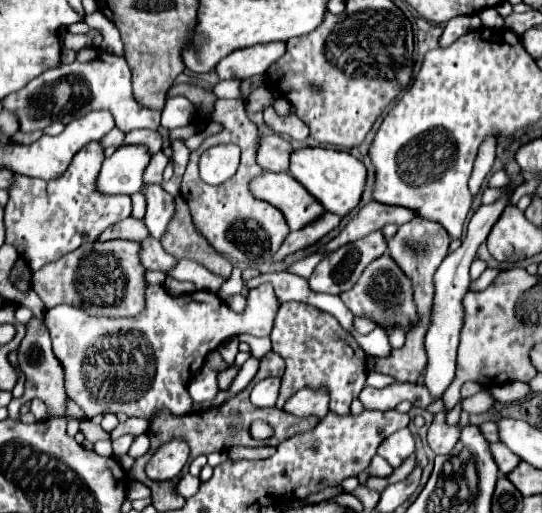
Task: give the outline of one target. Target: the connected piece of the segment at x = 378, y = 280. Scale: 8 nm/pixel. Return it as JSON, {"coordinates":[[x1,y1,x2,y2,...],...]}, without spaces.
{"coordinates":[[389,254,375,258,363,270,357,286,339,294,339,298,353,312,353,316,367,318,385,330,401,328,403,332,409,332,411,326,419,320,419,312,413,300,413,286,411,282,407,282,407,276,403,276,403,272,399,270,399,266,395,266,395,260]]}

